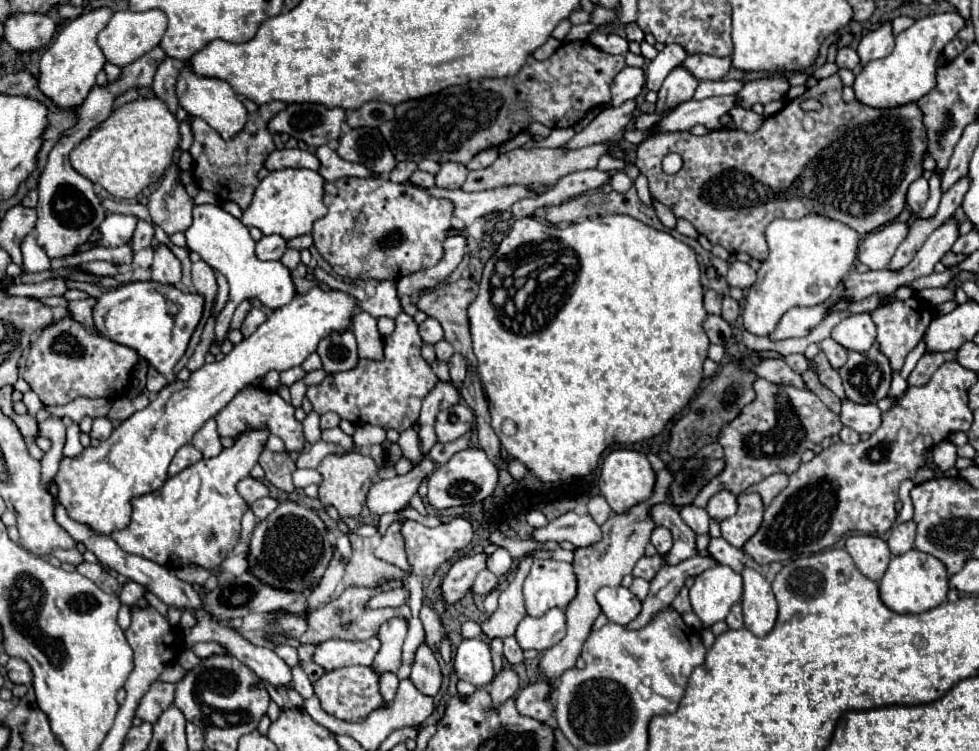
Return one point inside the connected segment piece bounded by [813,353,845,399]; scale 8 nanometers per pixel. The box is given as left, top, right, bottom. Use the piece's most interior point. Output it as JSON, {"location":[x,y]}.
{"location":[829,377]}

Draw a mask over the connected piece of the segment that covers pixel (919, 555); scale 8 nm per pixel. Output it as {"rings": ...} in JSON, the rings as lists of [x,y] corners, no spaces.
{"rings":[[[911,549],[905,555],[891,559],[883,579],[879,581],[881,601],[895,613],[923,613],[947,601],[949,571],[937,557]]]}

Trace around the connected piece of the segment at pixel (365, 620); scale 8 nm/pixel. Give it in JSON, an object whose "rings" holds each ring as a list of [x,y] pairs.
{"rings":[[[391,581],[391,583],[385,583],[385,585],[379,585],[377,589],[367,589],[367,587],[349,587],[347,591],[343,591],[335,601],[311,611],[307,615],[307,631],[301,635],[301,643],[321,643],[321,641],[327,641],[327,639],[349,639],[349,641],[361,641],[361,639],[369,639],[377,633],[377,629],[381,627],[381,623],[385,623],[389,617],[393,615],[399,615],[399,617],[405,617],[409,619],[411,611],[409,607],[405,605],[405,609],[377,609],[377,611],[371,611],[371,609],[365,609],[365,601],[369,597],[373,597],[373,593],[379,593],[379,591],[385,591],[385,589],[393,589],[401,583],[397,581]]]}

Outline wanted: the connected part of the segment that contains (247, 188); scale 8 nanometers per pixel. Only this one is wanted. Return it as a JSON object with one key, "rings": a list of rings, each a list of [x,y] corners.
{"rings":[[[271,101],[265,105],[259,105],[259,109],[255,113],[249,113],[245,127],[229,141],[225,141],[219,133],[215,133],[213,127],[209,127],[203,119],[193,117],[191,119],[191,133],[193,133],[193,145],[189,149],[195,167],[193,167],[193,179],[199,187],[209,189],[209,191],[223,191],[223,195],[227,195],[231,191],[231,197],[221,197],[221,199],[229,199],[235,201],[241,209],[249,207],[249,201],[253,197],[255,187],[259,185],[257,179],[257,171],[263,167],[265,157],[275,149],[273,137],[271,133],[265,129],[269,117],[273,117],[275,113],[279,113],[281,109],[285,109],[285,103],[281,101]]]}

